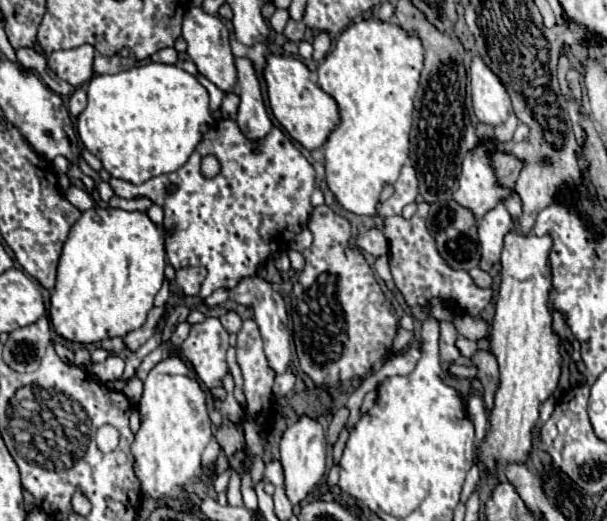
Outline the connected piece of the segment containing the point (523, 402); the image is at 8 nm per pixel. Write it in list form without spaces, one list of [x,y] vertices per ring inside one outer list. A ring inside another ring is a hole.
[[[516,191],[504,199],[504,205],[514,221],[514,227],[504,237],[502,283],[490,333],[478,341],[466,337],[456,339],[456,347],[462,356],[471,359],[478,350],[488,350],[496,357],[500,367],[500,389],[496,391],[494,409],[488,413],[490,427],[480,449],[480,463],[486,471],[494,471],[496,463],[502,463],[504,459],[516,463],[516,459],[524,459],[524,455],[528,455],[528,447],[532,447],[530,431],[538,419],[538,405],[554,393],[562,371],[562,341],[552,329],[550,313],[552,271],[548,253],[552,237],[520,233],[518,219],[522,215],[522,201]]]

